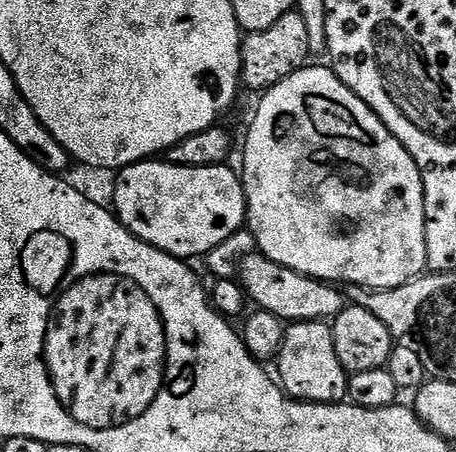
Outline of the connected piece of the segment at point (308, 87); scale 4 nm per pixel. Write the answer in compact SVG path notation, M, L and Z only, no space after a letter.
M307 64L303 70L297 70L292 76L288 76L288 80L280 80L280 84L270 87L269 90L261 95L262 103L259 104L258 111L254 114L254 123L250 126L250 135L246 138L246 174L244 170L244 181L248 193L248 226L256 235L257 249L278 264L284 264L296 272L308 275L310 278L321 278L322 281L331 284L350 282L349 284L353 287L364 286L371 290L387 290L388 288L403 286L406 282L414 281L428 266L426 261L426 189L422 183L422 172L418 168L418 161L416 161L414 155L410 153L407 143L405 141L401 142L401 140L394 135L395 131L386 125L385 120L379 116L351 86L344 84L344 80L339 76L337 69L330 67L329 70L326 66L314 65L315 64Z

